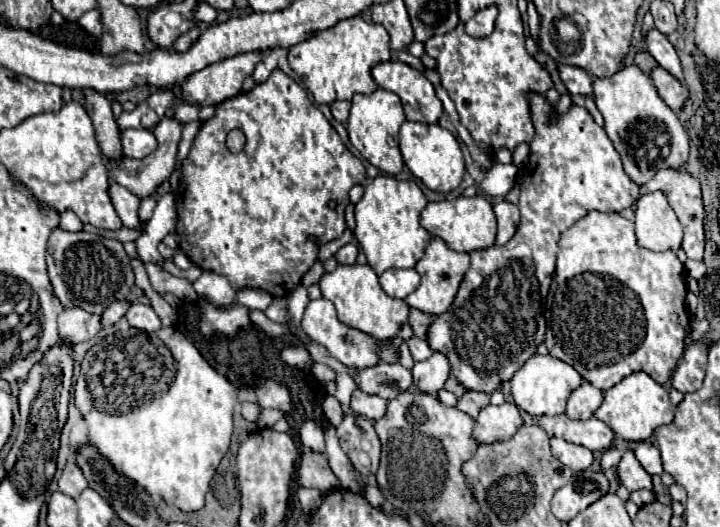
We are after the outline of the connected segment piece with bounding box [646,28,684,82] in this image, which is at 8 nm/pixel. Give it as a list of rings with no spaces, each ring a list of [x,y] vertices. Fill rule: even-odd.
[[[656,28],[654,30],[650,30],[648,32],[648,36],[646,36],[646,50],[656,58],[656,62],[664,68],[664,70],[668,70],[676,80],[684,80],[684,76],[682,76],[682,66],[680,66],[680,58],[678,58],[678,54],[676,54],[676,50],[674,50],[674,46],[668,42],[668,38],[662,34],[662,32],[658,32]]]

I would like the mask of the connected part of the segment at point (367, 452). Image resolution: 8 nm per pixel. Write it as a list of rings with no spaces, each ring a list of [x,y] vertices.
[[[346,414],[342,424],[336,428],[340,446],[350,458],[352,466],[362,474],[374,474],[380,462],[380,440],[374,426],[356,414]]]

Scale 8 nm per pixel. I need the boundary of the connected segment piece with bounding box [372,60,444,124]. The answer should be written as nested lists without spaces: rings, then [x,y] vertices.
[[[388,60],[372,68],[372,78],[380,88],[400,96],[408,120],[436,124],[442,116],[442,102],[438,100],[432,82],[412,66]]]

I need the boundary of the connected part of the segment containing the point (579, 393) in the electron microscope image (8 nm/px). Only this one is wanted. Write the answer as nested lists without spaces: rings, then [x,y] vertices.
[[[582,382],[580,388],[576,388],[568,398],[566,414],[572,420],[588,420],[594,416],[598,406],[602,404],[602,390],[594,388],[588,382]]]

